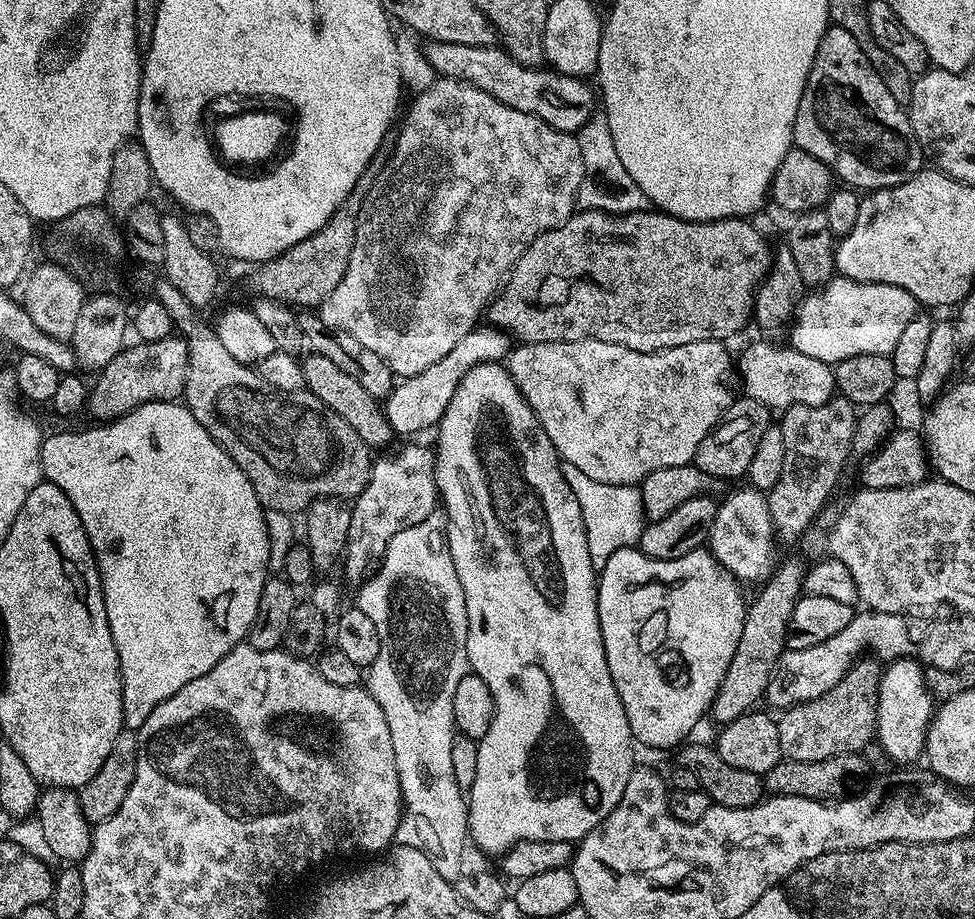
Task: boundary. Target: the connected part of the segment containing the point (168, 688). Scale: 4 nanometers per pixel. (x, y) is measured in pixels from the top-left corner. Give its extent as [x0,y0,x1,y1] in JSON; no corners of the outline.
[40,400,270,730]

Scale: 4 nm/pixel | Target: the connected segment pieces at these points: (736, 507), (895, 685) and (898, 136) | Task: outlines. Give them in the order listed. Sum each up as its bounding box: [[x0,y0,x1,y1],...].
[[706,486,778,585],[875,658,934,764],[792,26,926,190]]

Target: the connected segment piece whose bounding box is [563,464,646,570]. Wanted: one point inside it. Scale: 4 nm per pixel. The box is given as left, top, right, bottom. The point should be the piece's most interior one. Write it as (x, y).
(614, 515)

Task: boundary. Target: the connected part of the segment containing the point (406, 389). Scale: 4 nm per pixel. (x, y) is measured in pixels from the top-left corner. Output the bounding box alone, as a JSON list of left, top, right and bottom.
[382,326,513,438]

